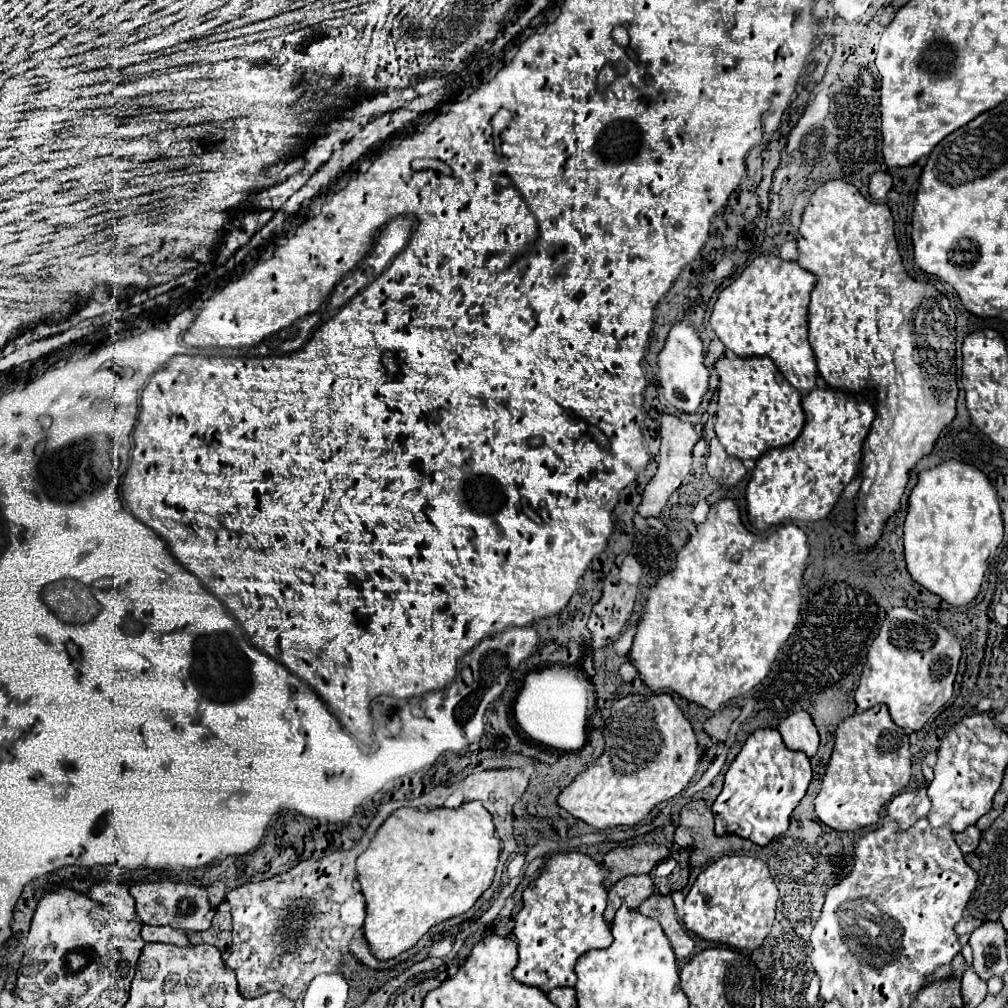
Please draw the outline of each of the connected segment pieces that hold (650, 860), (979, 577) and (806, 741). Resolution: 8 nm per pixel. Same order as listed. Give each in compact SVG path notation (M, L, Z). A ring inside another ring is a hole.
M637 844L631 848L613 848L603 860L607 870L611 872L607 884L611 886L629 874L649 874L667 856L669 850L663 844Z
M945 460L931 470L919 472L917 486L909 494L903 530L905 562L911 578L953 606L969 604L981 588L989 558L995 554L1003 540L1003 518L997 502L997 490L979 468L961 460Z
M807 710L801 712L793 712L789 714L779 726L777 730L783 736L783 742L787 748L791 750L801 750L807 756L815 756L817 748L819 748L819 732L813 724L813 718Z

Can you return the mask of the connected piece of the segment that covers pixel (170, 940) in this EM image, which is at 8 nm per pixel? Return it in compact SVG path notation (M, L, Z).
M143 924L141 926L141 938L145 942L165 942L165 944L175 944L175 946L185 946L187 944L187 936L181 930L175 930L171 926Z

